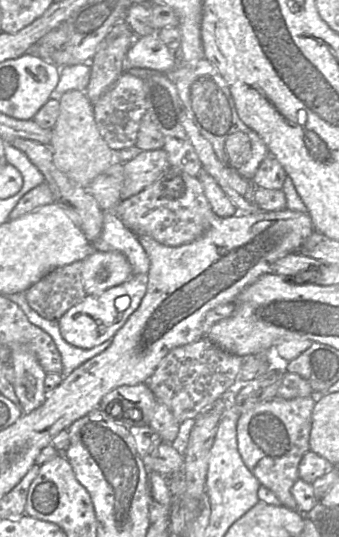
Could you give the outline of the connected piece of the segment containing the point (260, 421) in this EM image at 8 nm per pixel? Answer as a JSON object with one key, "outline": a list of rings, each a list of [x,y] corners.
{"outline":[[[316,395],[283,399],[274,397],[237,417],[237,446],[245,466],[260,485],[271,490],[281,505],[297,510],[291,489],[298,476],[299,463],[309,448],[312,411]]]}

